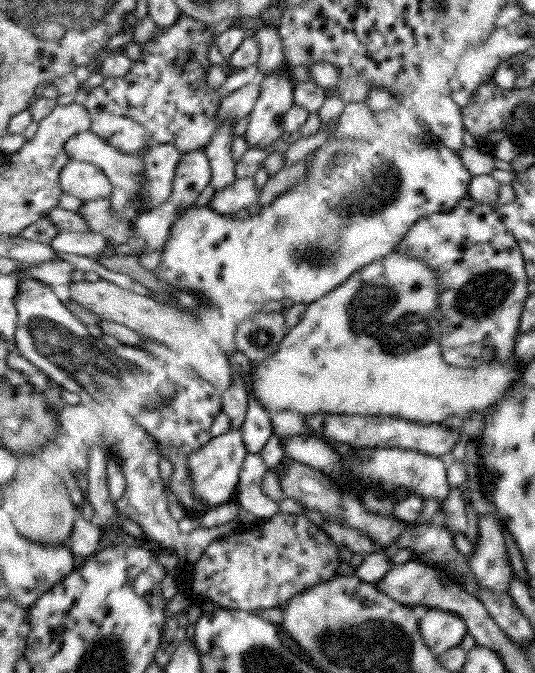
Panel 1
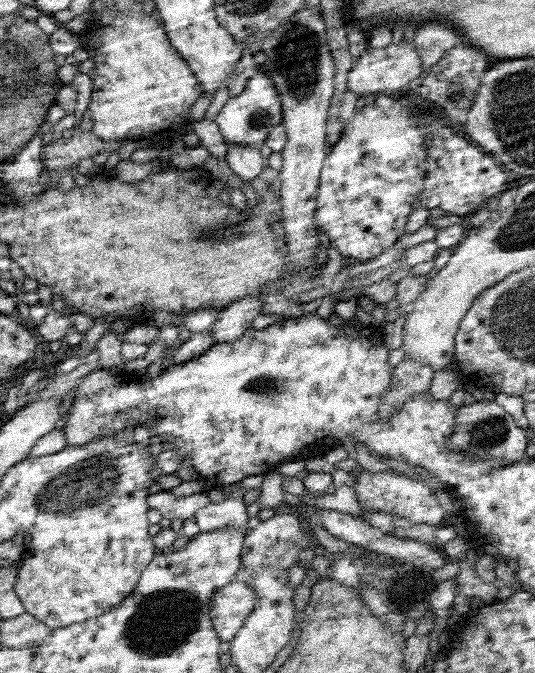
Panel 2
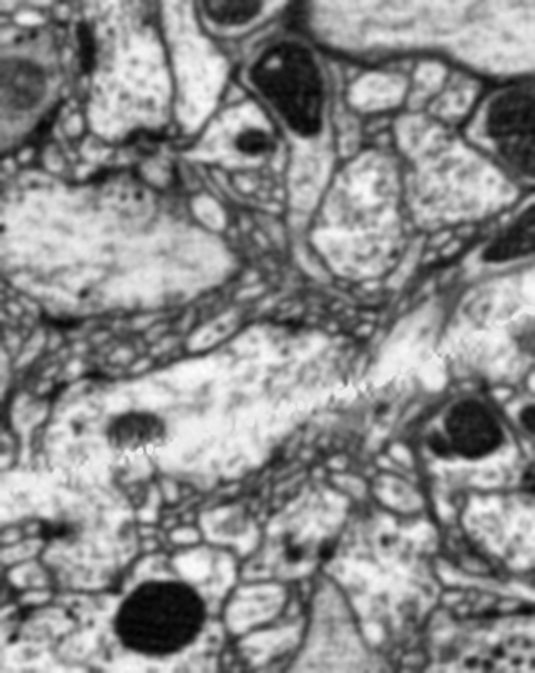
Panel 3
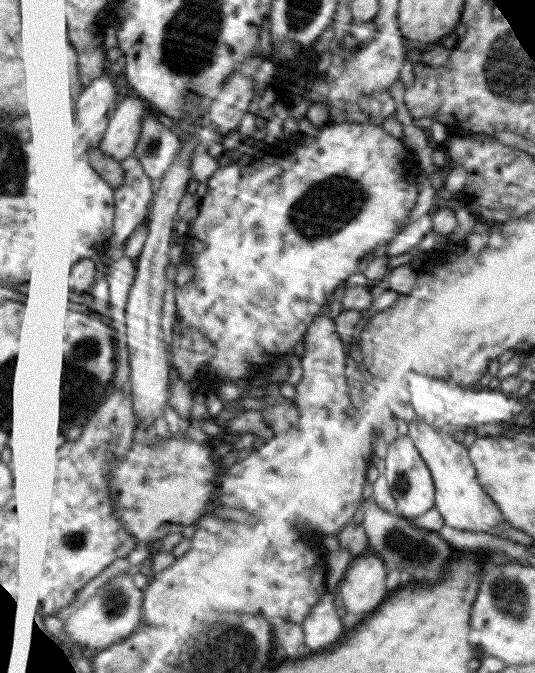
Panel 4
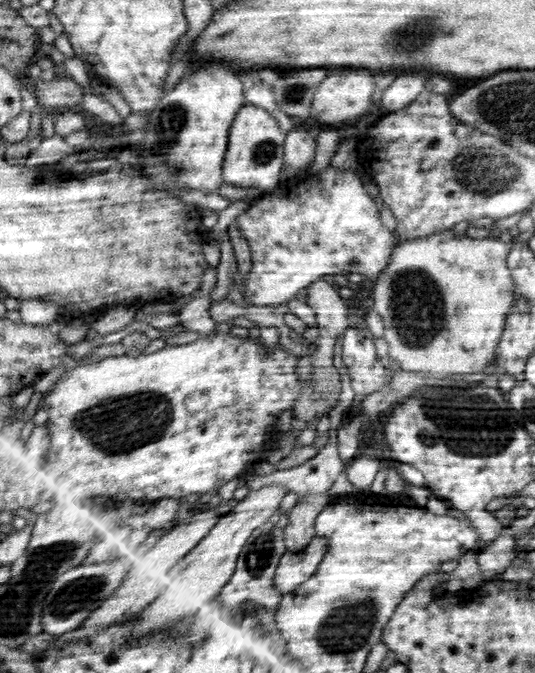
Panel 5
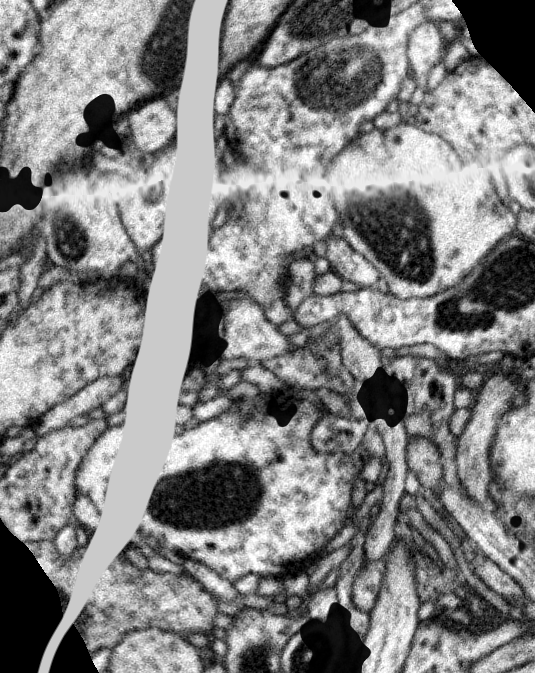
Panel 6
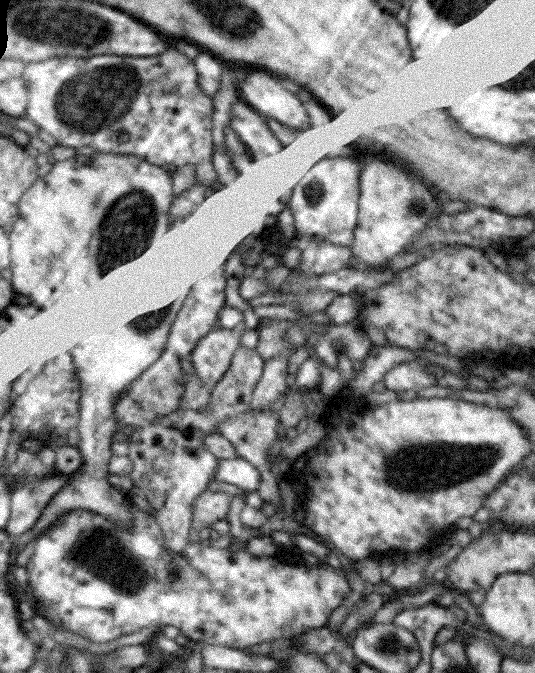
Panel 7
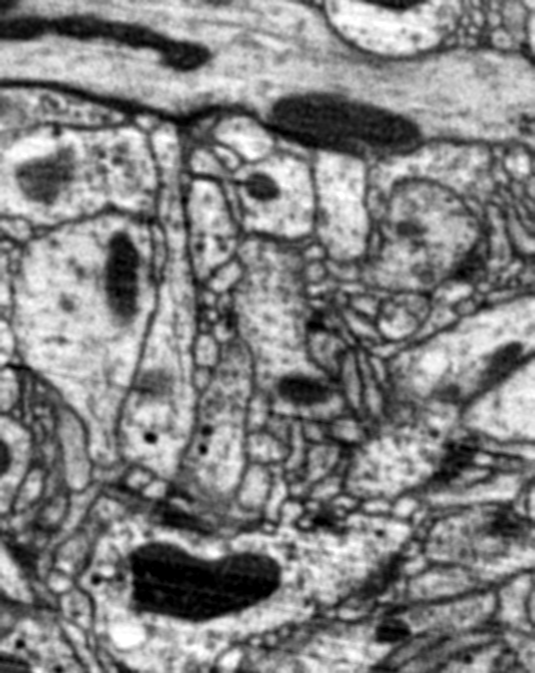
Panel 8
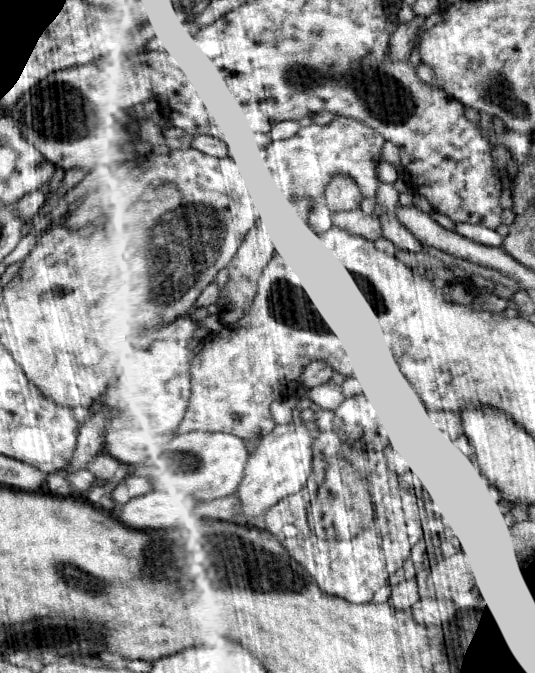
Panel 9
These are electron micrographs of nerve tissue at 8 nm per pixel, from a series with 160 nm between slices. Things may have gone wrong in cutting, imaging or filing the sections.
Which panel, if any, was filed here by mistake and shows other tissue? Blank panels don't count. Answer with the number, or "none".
1

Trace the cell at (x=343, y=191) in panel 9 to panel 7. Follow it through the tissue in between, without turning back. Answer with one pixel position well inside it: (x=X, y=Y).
(x=211, y=506)

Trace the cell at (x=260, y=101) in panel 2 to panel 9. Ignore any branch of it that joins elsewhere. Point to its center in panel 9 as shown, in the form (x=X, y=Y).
(x=208, y=465)

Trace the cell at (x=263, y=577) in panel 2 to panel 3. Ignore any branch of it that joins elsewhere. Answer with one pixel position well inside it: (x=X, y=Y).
(x=257, y=648)

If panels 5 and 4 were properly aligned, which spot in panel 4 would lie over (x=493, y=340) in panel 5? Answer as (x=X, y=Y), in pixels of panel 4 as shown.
(x=91, y=477)

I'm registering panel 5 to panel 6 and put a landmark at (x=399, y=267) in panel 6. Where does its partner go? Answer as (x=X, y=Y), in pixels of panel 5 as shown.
(x=398, y=339)

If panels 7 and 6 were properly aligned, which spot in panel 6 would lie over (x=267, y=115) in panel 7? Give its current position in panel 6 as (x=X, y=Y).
(x=157, y=154)

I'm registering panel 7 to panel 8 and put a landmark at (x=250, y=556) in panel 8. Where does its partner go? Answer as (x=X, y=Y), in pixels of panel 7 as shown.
(x=196, y=556)

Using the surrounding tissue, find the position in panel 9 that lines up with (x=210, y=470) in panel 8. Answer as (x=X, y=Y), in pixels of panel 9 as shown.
(x=296, y=176)

